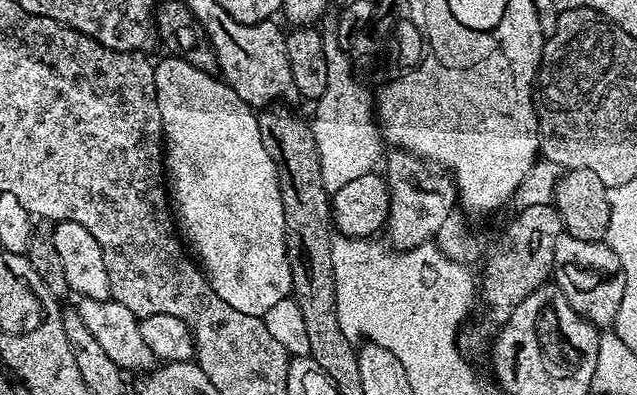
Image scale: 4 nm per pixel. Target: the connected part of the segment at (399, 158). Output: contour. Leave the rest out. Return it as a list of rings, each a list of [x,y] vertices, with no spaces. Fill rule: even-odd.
[[[395,148],[390,153],[386,155],[385,169],[389,188],[389,216],[385,234],[391,237],[389,242],[394,249],[412,250],[414,246],[432,241],[449,212],[457,209],[455,180],[450,174],[407,150]]]

